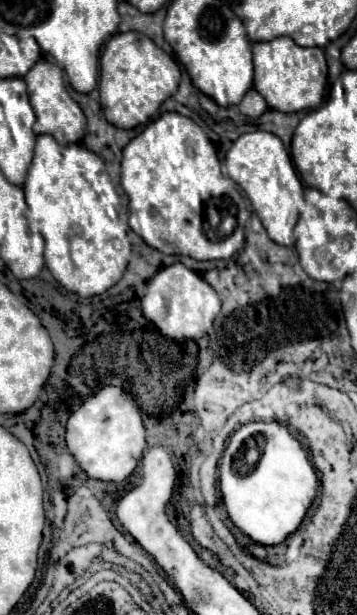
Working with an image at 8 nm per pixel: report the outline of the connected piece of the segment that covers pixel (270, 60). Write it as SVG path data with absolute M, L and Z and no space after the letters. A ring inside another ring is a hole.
M276 37L266 43L252 45L254 65L253 87L266 99L270 109L282 113L296 113L302 109L314 109L325 100L330 89L328 67L324 51L320 47L298 47L290 37Z

